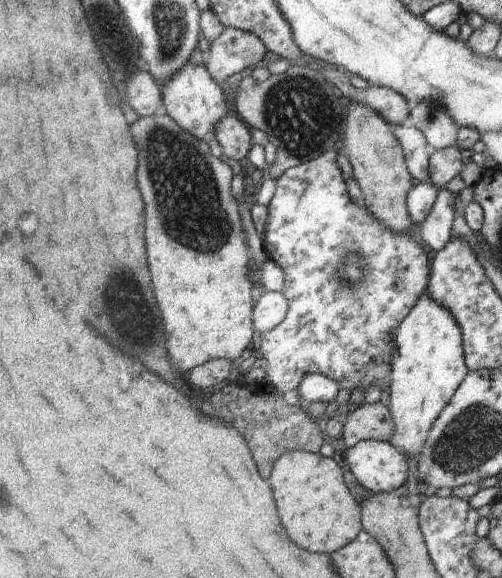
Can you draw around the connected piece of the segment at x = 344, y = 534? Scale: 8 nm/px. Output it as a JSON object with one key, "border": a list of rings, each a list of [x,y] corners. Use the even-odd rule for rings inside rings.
{"border":[[[289,452],[277,460],[273,469],[273,477],[269,479],[273,485],[277,507],[281,513],[281,519],[285,521],[285,529],[289,529],[289,537],[297,541],[297,545],[309,549],[309,551],[321,551],[321,553],[335,553],[352,541],[363,531],[362,511],[359,509],[357,499],[351,495],[349,487],[345,485],[343,469],[335,459],[324,457],[313,452]]]}

